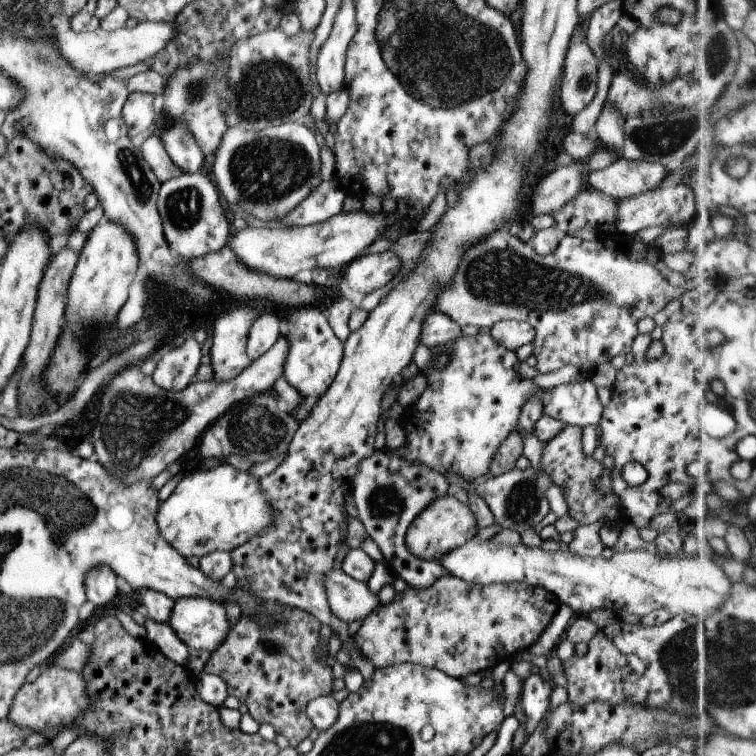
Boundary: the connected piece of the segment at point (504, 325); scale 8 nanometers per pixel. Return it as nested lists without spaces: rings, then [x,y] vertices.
[[[511,319],[494,324],[491,327],[491,336],[497,344],[515,352],[518,348],[534,341],[536,330],[530,322]]]

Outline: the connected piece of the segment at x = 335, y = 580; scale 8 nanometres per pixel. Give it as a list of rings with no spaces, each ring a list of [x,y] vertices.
[[[332,568],[324,576],[324,590],[326,590],[326,598],[331,612],[348,624],[354,620],[364,621],[364,618],[370,616],[381,604],[379,596],[370,592],[366,583],[357,582],[340,569]]]

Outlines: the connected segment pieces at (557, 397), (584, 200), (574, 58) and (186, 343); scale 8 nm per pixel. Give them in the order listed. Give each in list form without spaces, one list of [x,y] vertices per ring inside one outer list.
[[[589,380],[544,389],[540,402],[544,414],[581,430],[589,425],[597,427],[605,409],[596,386]]]
[[[585,187],[559,210],[552,212],[552,218],[558,229],[571,235],[573,230],[579,228],[596,230],[602,224],[615,225],[616,210],[618,210],[617,199]]]
[[[576,30],[560,75],[560,100],[570,116],[576,117],[596,95],[599,64],[587,44],[584,30]]]
[[[184,336],[176,348],[164,354],[156,364],[151,377],[154,384],[166,391],[184,390],[201,366],[202,356],[201,346],[194,337]]]

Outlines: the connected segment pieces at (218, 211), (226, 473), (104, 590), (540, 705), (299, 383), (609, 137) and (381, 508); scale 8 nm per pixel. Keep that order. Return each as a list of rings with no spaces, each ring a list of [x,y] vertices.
[[[210,174],[181,175],[166,180],[160,186],[157,206],[166,242],[182,262],[227,246],[230,223]]]
[[[234,460],[220,461],[213,469],[202,467],[186,473],[174,492],[161,502],[156,514],[162,538],[174,546],[184,558],[202,558],[212,552],[232,552],[256,534],[272,526],[272,510],[262,492],[260,479],[239,468]]]
[[[103,565],[89,571],[85,578],[85,596],[96,606],[104,606],[119,594],[116,585],[117,574]]]
[[[540,674],[531,675],[525,683],[521,700],[524,714],[526,714],[524,728],[526,728],[526,734],[530,734],[536,730],[536,726],[548,711],[553,686],[550,686],[546,680],[542,680]]]
[[[300,306],[282,321],[282,334],[288,340],[288,354],[284,360],[286,382],[294,386],[301,397],[318,400],[332,385],[343,358],[343,344],[333,334],[323,307]]]
[[[603,108],[596,122],[593,134],[599,138],[604,147],[620,153],[624,146],[625,118],[616,108]]]
[[[387,448],[375,451],[370,458],[364,458],[360,462],[360,466],[358,466],[358,474],[354,474],[352,497],[356,504],[356,510],[358,510],[358,520],[366,528],[368,536],[380,547],[385,561],[390,564],[395,575],[399,575],[412,588],[428,588],[428,586],[432,586],[434,582],[437,582],[438,578],[449,575],[444,566],[438,561],[420,560],[414,554],[410,554],[408,548],[406,548],[405,540],[408,528],[414,522],[414,518],[417,518],[418,514],[430,502],[446,496],[450,482],[451,479],[447,478],[444,474],[440,474],[438,470],[432,470],[426,464],[420,464],[420,462],[408,463],[406,458],[398,456],[397,451],[390,451]]]

